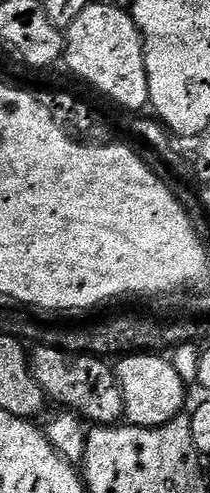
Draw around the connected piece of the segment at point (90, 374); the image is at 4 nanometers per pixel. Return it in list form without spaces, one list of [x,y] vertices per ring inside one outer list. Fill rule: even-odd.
[[[38,344],[34,354],[29,355],[30,371],[34,373],[39,388],[46,394],[51,403],[59,402],[59,407],[81,416],[87,423],[94,426],[113,426],[121,423],[124,418],[124,396],[120,392],[120,384],[115,367],[109,361],[92,354],[69,354],[57,350],[54,346]]]

